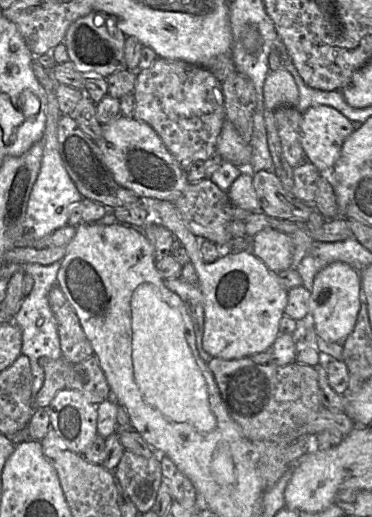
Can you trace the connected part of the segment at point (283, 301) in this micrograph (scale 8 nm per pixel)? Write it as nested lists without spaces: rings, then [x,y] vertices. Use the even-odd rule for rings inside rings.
[[[141,197],[140,202],[149,214],[149,221],[166,227],[181,243],[194,266],[198,276],[198,286],[204,297],[203,349],[213,358],[224,360],[252,357],[269,350],[279,334],[279,323],[288,302],[288,290],[279,282],[278,273],[268,269],[265,263],[250,250],[222,254],[216,261],[206,263],[200,253],[200,239],[184,225],[174,202]]]

